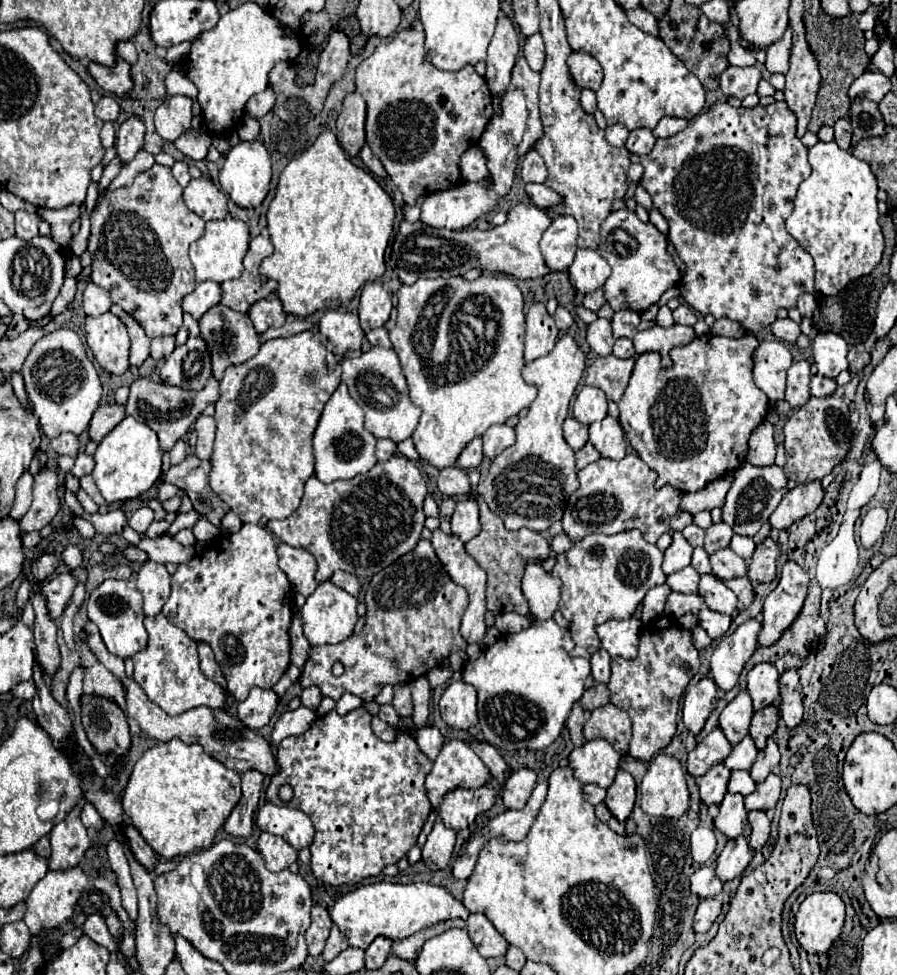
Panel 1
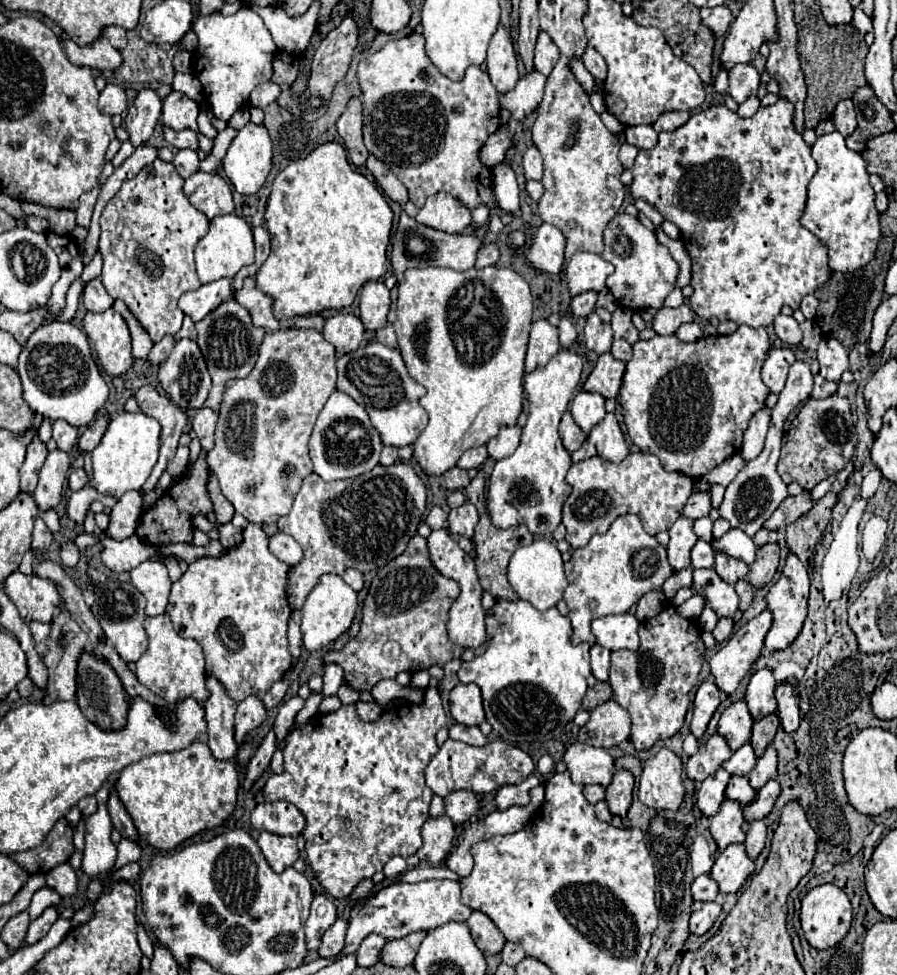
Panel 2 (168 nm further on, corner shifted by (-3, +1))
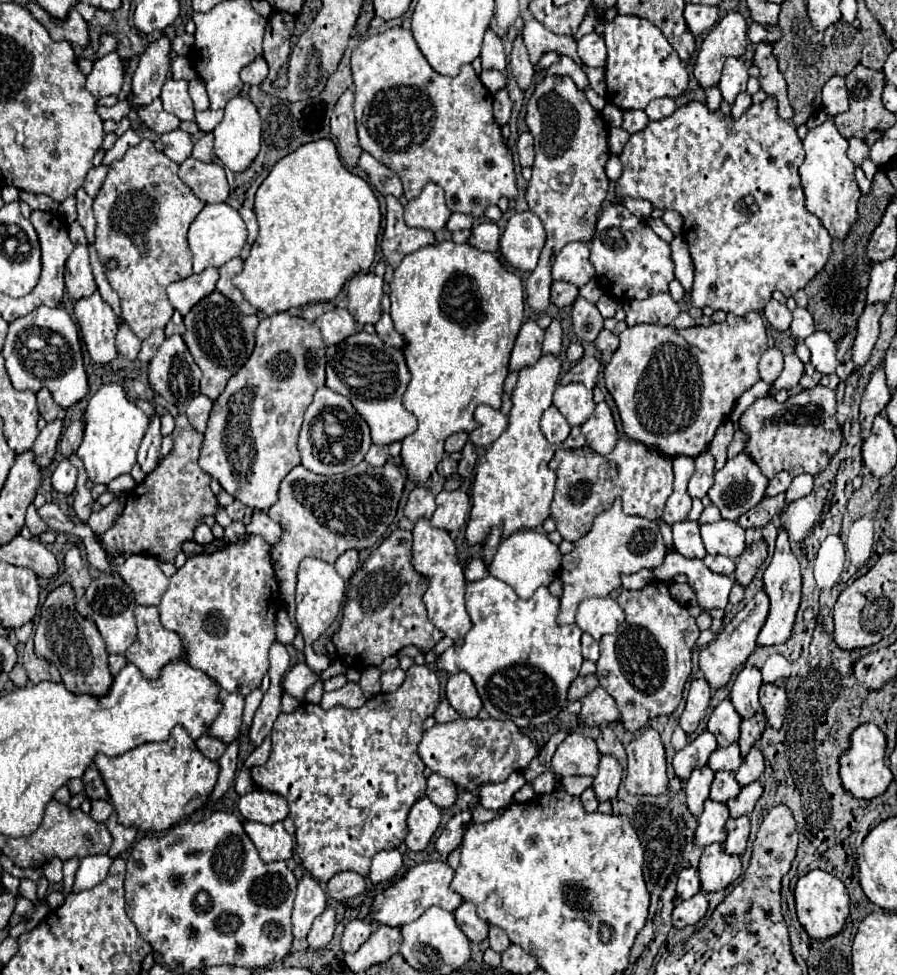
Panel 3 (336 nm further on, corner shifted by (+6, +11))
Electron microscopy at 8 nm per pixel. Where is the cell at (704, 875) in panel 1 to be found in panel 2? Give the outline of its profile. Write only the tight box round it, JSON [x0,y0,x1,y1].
[692,875,718,901]

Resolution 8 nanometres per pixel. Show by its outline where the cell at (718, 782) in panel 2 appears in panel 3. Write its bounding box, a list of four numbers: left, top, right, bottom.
[683,765,713,817]

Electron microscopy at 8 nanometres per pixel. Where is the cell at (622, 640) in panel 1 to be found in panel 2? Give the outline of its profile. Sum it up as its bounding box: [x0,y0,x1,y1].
[592,613,638,649]

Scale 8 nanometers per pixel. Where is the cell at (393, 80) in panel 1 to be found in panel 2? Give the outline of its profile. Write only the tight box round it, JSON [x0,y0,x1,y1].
[358,33,500,209]

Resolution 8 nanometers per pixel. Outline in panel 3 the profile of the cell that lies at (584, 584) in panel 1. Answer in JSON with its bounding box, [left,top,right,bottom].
[559,499,667,623]

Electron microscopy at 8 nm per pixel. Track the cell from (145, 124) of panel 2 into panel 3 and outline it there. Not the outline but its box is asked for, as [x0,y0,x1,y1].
[133,35,171,105]

